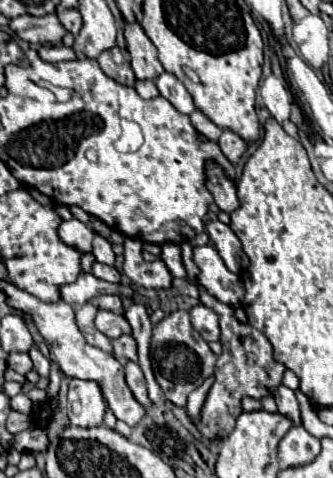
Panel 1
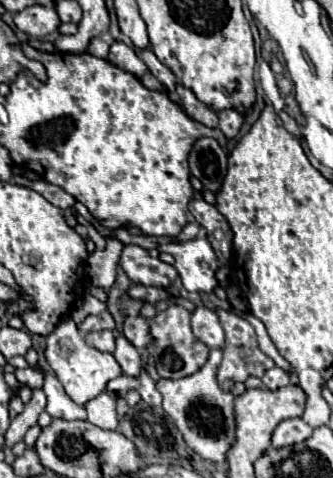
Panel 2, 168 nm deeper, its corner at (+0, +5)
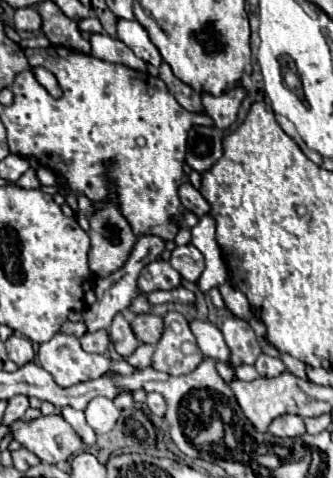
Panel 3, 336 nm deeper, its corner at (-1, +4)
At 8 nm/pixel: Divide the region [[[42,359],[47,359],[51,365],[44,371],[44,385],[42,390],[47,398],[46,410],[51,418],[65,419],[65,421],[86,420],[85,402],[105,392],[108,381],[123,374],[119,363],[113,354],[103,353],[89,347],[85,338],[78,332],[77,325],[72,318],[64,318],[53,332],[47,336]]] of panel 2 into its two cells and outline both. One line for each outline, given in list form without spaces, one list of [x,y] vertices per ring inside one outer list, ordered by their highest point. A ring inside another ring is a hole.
[[[72,318],[62,319],[62,322],[59,322],[53,332],[47,336],[46,341],[42,352],[43,361],[45,354],[47,363],[51,365],[48,367],[49,371],[57,376],[65,393],[79,405],[84,406],[85,402],[104,393],[107,382],[123,374],[113,354],[103,353],[85,343],[84,336],[78,332],[77,325]]]
[[[49,370],[44,371],[42,390],[47,398],[46,410],[51,418],[65,419],[65,421],[86,420],[87,413],[84,406],[72,401],[57,376]]]

